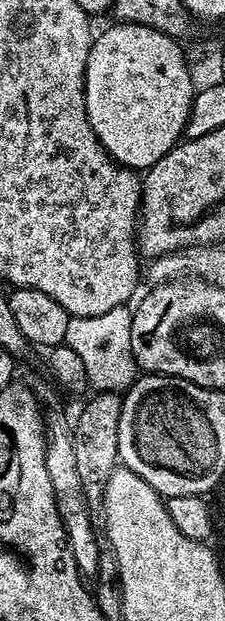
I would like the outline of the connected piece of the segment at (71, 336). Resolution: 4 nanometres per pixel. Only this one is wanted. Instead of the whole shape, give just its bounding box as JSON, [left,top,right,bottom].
[63,304,137,393]

